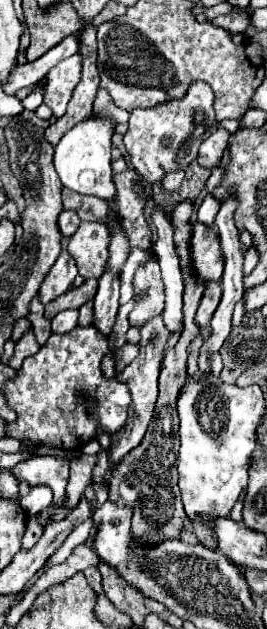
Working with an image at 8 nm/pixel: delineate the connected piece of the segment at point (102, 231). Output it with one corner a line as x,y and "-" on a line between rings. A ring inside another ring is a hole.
82,222
70,238
68,252
74,256
80,276
100,278
108,260
108,228
102,222

